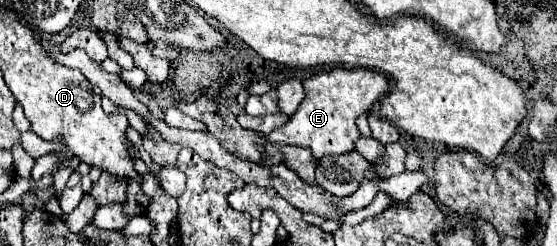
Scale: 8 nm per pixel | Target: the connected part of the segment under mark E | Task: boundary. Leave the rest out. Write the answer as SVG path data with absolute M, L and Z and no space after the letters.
M335 68L331 72L317 72L311 78L303 80L305 98L299 104L297 112L283 124L273 130L267 140L277 144L295 144L309 148L313 158L319 160L323 156L339 156L353 150L353 142L361 136L355 120L369 112L373 102L387 94L389 82L383 74L373 70L343 70Z

